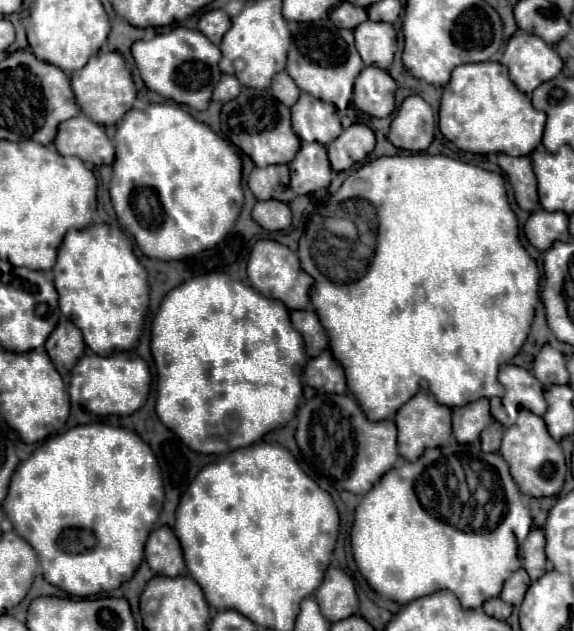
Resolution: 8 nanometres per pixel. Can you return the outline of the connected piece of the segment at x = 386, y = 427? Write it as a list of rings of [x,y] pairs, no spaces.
[[[320,393],[308,403],[304,403],[298,411],[298,425],[296,425],[296,443],[304,455],[306,465],[312,473],[326,477],[334,487],[340,487],[350,493],[368,493],[372,485],[388,471],[392,469],[394,461],[398,459],[396,451],[396,425],[392,419],[386,419],[382,423],[370,423],[360,405],[356,405],[356,399],[352,395],[326,395]]]

